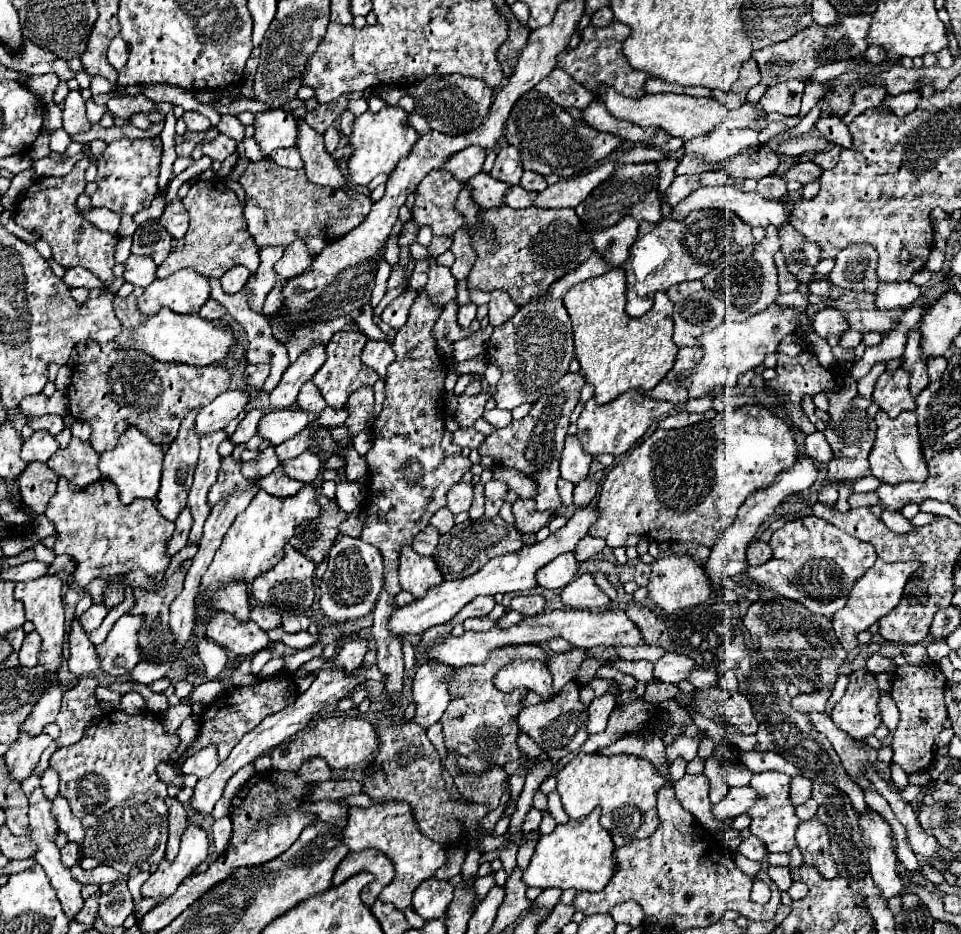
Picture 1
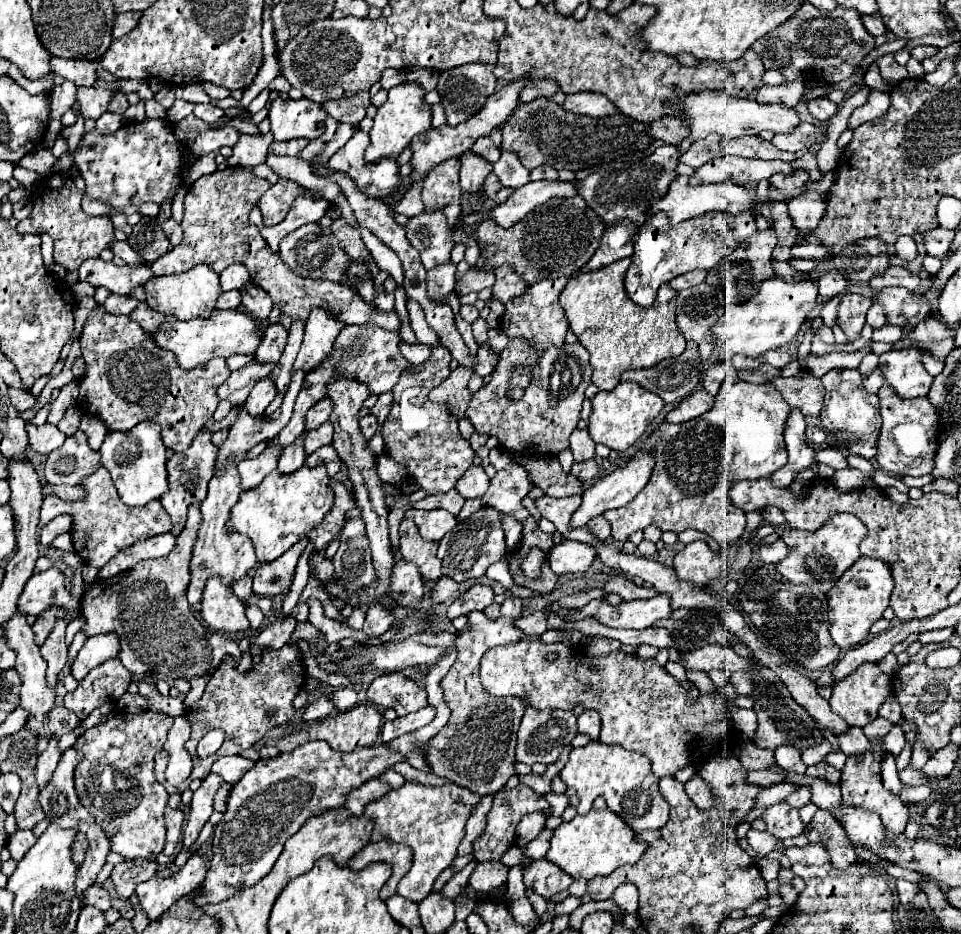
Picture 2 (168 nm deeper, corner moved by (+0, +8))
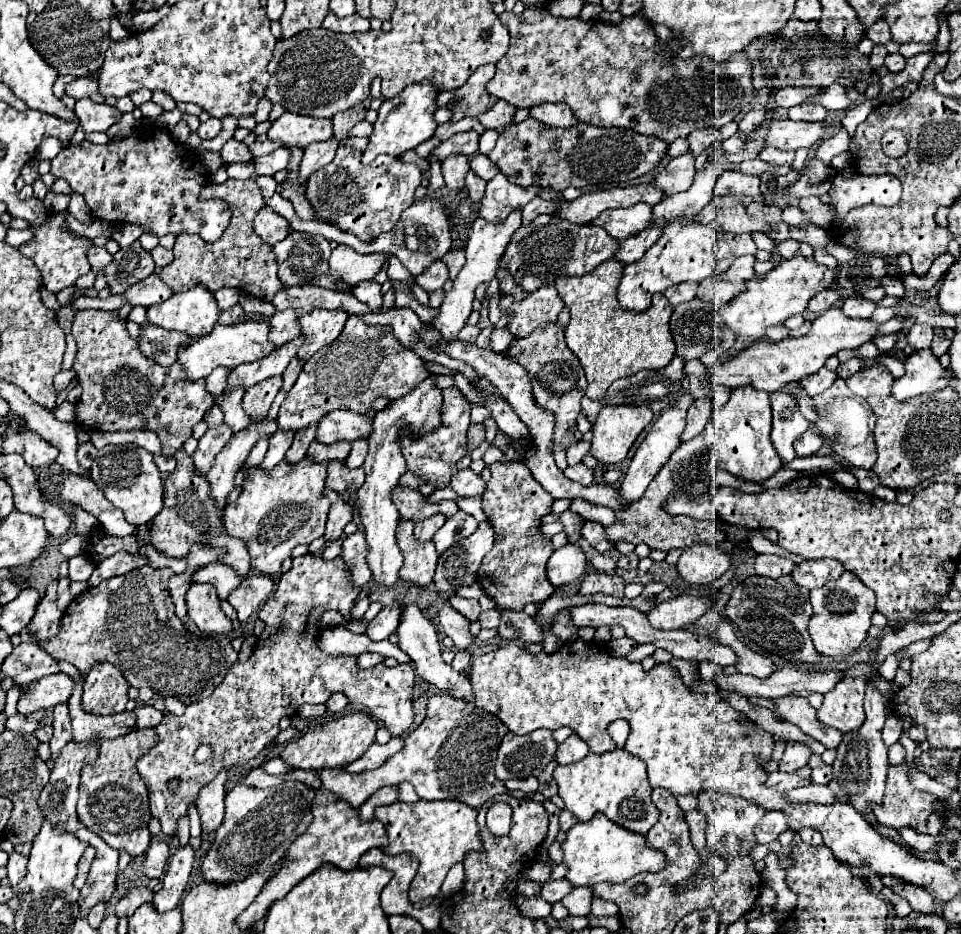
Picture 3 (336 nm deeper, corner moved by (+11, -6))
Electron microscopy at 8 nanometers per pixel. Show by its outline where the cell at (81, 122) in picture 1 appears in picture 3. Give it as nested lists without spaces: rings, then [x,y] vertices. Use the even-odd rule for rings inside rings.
[[[78,99],[76,101],[76,117],[80,119],[80,125],[86,133],[90,131],[108,131],[122,113],[112,105],[98,105],[90,99]]]

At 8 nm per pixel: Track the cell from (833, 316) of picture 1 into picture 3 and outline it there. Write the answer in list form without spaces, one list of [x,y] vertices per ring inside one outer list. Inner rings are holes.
[[[852,295],[842,305],[842,311],[848,317],[854,317],[854,319],[868,319],[868,317],[872,317],[874,309],[876,309],[876,303],[864,299],[862,295]]]

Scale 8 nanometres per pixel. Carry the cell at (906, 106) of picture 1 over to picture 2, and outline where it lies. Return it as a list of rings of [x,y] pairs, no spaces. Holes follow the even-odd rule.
[[[873,89],[869,93],[869,97],[867,97],[867,103],[863,107],[857,107],[853,111],[853,115],[849,119],[849,127],[855,129],[855,127],[859,127],[865,121],[873,121],[873,119],[885,115],[889,107],[891,107],[891,95],[889,95],[889,91],[877,91],[877,89]]]

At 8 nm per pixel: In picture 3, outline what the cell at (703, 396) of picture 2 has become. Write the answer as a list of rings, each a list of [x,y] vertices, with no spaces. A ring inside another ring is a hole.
[[[698,399],[688,411],[688,417],[686,417],[688,423],[686,423],[682,441],[694,439],[704,429],[704,425],[710,419],[710,415],[712,415],[712,399]]]

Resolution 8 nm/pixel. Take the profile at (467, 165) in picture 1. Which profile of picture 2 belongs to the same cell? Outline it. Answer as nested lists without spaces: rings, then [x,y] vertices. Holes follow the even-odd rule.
[[[479,137],[479,139],[473,143],[471,153],[475,153],[475,155],[483,157],[483,159],[485,159],[485,161],[489,161],[489,163],[495,163],[495,161],[499,159],[499,153],[501,153],[501,151],[493,147],[493,143],[491,143],[491,139],[489,139],[489,137]]]

